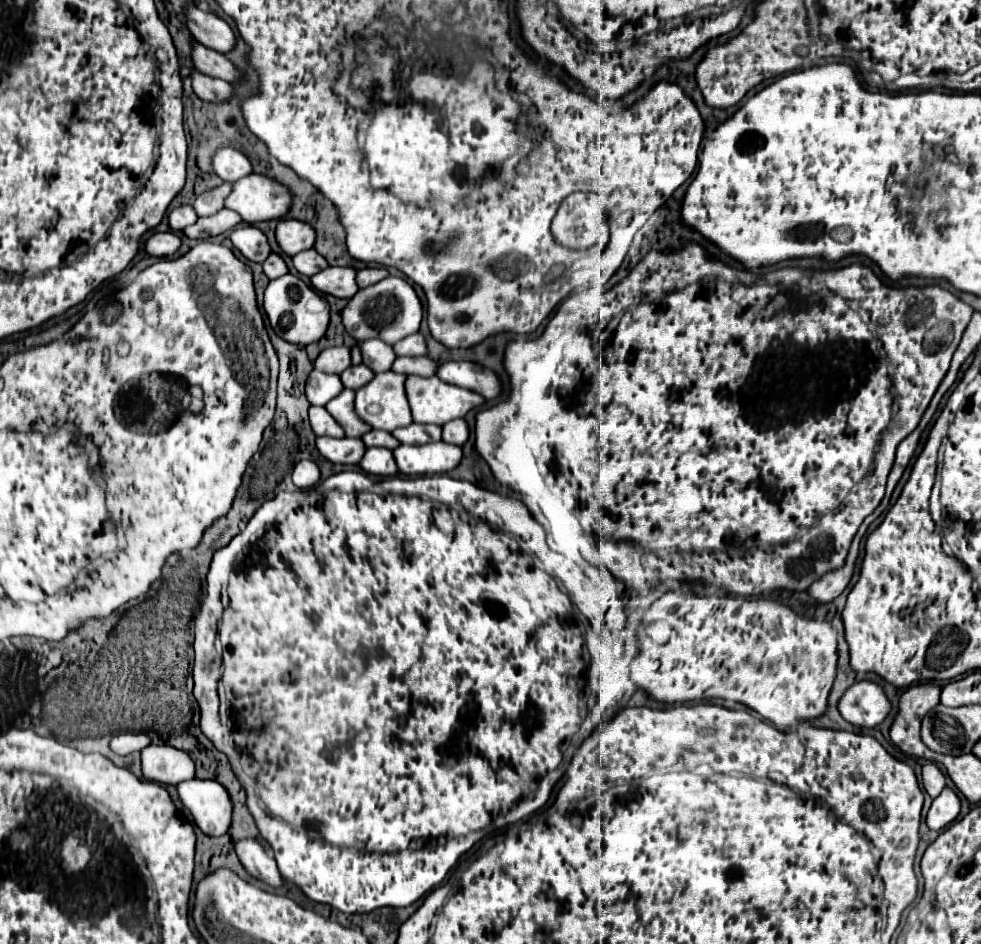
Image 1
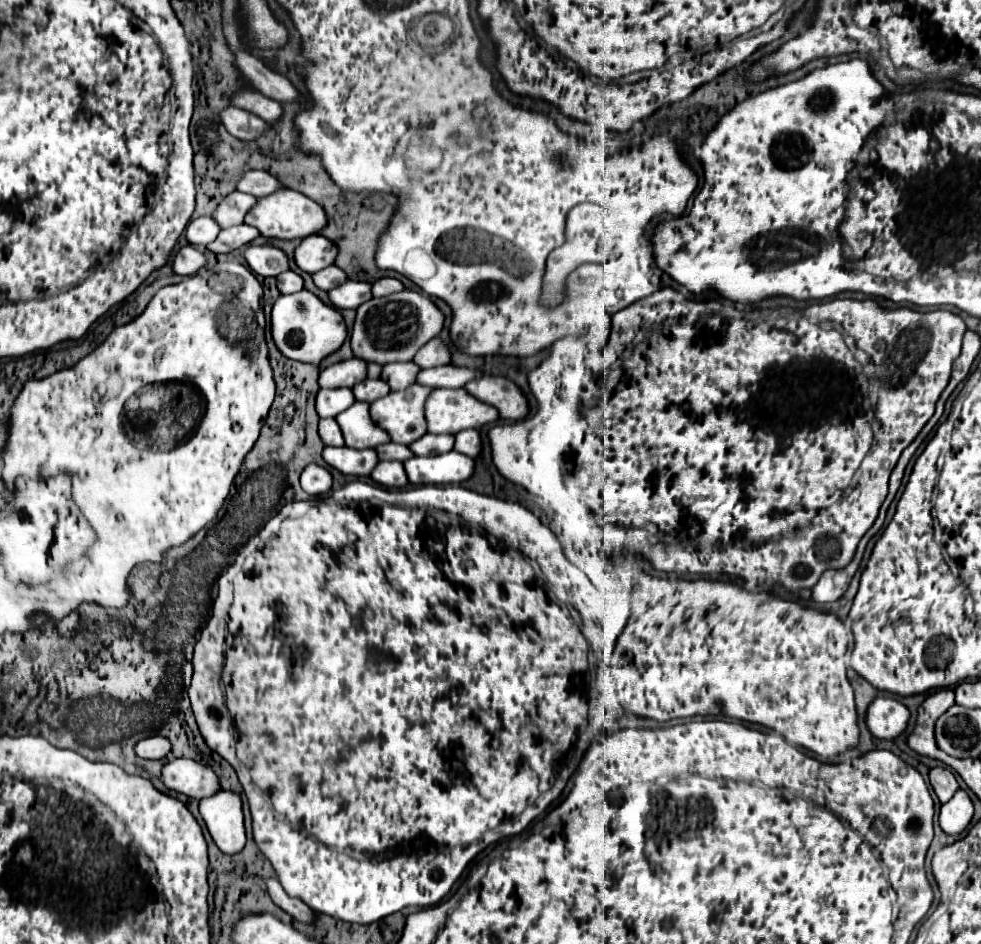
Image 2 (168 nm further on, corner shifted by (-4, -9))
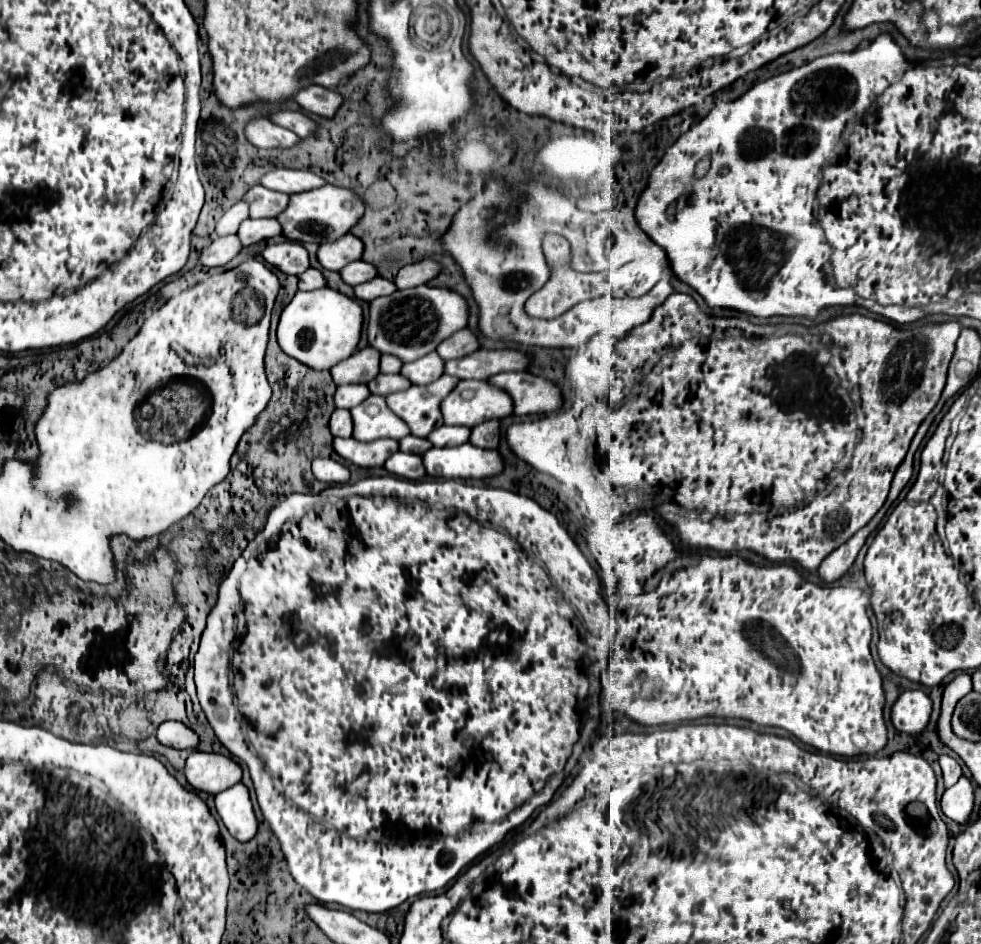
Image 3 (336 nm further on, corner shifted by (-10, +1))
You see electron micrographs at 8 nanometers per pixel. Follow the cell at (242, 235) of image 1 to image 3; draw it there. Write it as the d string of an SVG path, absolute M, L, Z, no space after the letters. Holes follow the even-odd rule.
M284 242L284 244L272 244L262 250L262 256L268 264L276 266L284 274L300 274L304 272L308 264L308 252L298 242Z

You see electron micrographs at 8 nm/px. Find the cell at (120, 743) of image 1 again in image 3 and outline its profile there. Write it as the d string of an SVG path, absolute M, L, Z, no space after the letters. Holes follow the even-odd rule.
M164 722L164 724L160 724L154 736L156 736L156 740L160 744L170 746L170 748L192 750L198 744L198 736L180 722Z

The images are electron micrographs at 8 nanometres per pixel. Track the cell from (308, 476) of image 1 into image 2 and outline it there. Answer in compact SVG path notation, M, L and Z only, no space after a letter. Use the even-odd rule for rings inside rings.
M308 464L302 472L300 482L304 492L308 492L310 496L320 496L332 488L332 474L318 464Z

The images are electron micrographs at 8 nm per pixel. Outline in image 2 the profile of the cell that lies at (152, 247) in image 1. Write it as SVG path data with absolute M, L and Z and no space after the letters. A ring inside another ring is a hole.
M186 246L186 248L180 248L180 252L174 256L172 268L180 276L190 276L190 274L196 274L198 270L202 270L206 266L206 262L208 262L208 258L204 256L204 252L200 252L194 246Z

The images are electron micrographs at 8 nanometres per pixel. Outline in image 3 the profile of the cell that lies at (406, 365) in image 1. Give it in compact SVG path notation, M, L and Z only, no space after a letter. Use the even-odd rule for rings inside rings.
M476 350L464 358L448 360L444 364L444 374L456 376L460 380L488 380L492 374L526 370L528 358L516 350Z

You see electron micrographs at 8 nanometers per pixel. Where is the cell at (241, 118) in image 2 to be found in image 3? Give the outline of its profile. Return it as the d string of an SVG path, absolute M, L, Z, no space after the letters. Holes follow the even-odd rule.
M264 116L252 118L246 124L244 134L246 134L248 142L252 142L258 148L288 148L288 146L294 146L296 142L300 142L300 138L294 132L276 126L274 122L270 122Z

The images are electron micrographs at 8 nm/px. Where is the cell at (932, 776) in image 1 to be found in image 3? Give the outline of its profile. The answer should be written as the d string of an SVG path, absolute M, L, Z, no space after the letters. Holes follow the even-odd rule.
M940 756L940 768L942 768L942 778L944 778L944 786L946 788L954 786L962 776L960 764L950 756Z

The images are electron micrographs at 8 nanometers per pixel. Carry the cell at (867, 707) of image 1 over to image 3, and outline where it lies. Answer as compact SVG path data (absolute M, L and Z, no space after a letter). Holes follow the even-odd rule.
M922 690L902 692L890 710L890 720L896 730L906 734L918 734L928 724L932 712L932 700Z

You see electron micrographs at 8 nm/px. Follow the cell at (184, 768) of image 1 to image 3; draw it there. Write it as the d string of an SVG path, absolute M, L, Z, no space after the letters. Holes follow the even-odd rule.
M192 750L186 758L184 776L194 790L218 794L224 788L240 782L242 768L222 754L206 754Z

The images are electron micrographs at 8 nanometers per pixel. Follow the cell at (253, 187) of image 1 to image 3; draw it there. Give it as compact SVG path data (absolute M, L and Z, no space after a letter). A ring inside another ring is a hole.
M320 186L314 190L290 194L290 202L284 212L276 216L276 220L282 226L282 234L290 240L296 242L326 242L326 240L336 240L342 234L346 234L358 220L360 214L364 212L364 204L356 194L350 190L342 190L338 186Z

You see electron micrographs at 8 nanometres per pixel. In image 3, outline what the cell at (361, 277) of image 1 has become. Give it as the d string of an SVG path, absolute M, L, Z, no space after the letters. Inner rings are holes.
M424 260L424 262L416 262L416 264L408 264L404 268L398 270L394 284L398 288L414 288L420 284L426 284L428 280L432 280L436 274L440 272L440 266L432 260Z

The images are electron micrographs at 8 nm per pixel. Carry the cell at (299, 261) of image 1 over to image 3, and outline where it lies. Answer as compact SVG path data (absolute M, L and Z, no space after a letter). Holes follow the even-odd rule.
M356 260L356 262L346 264L346 266L340 270L340 276L342 276L342 280L344 280L346 284L356 286L356 284L360 284L360 282L364 282L364 280L374 278L374 276L376 276L376 268L374 268L372 264L368 264L368 262Z

